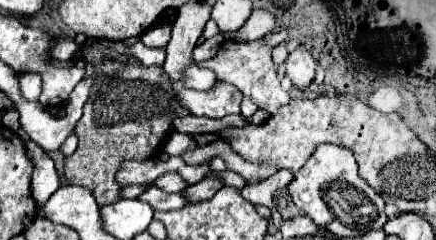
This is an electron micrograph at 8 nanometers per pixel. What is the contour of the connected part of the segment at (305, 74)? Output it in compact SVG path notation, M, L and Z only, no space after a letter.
M305 45L293 49L287 57L287 77L297 87L307 87L315 77L317 61L313 59L311 51Z

